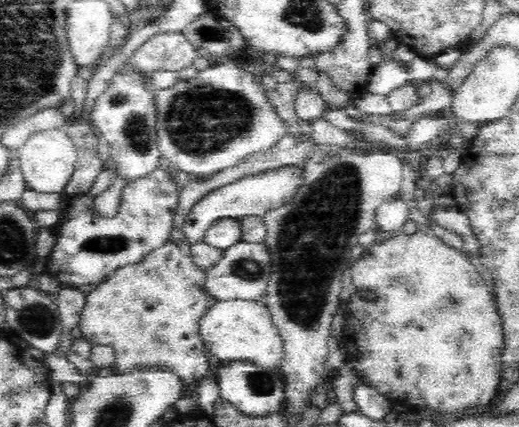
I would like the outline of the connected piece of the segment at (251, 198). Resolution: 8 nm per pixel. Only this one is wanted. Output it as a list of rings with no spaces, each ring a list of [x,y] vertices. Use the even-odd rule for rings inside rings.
[[[281,167],[268,170],[259,175],[251,175],[230,185],[215,189],[197,201],[192,211],[186,216],[185,224],[181,229],[185,233],[185,240],[190,244],[203,242],[205,233],[212,225],[221,219],[239,219],[249,215],[263,216],[268,210],[283,206],[297,192],[299,185],[304,181],[293,167]]]

